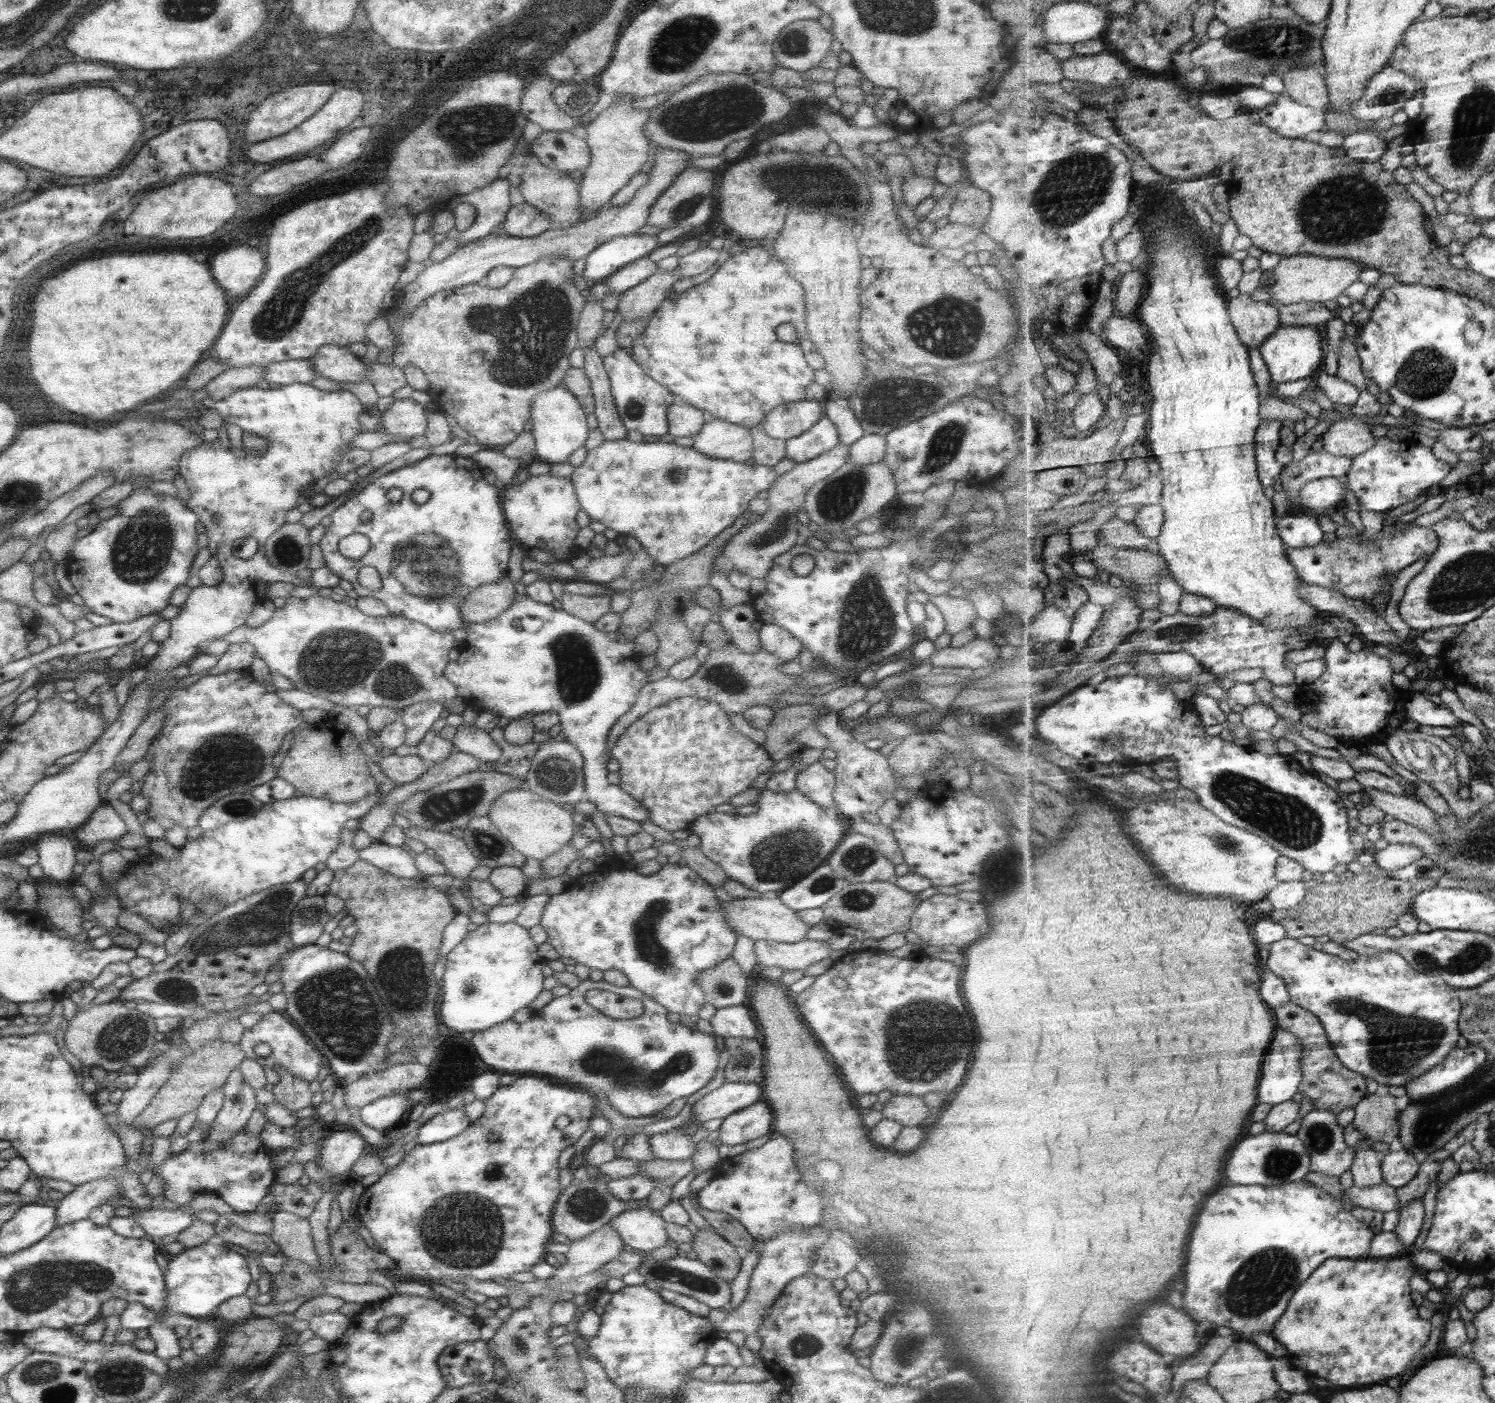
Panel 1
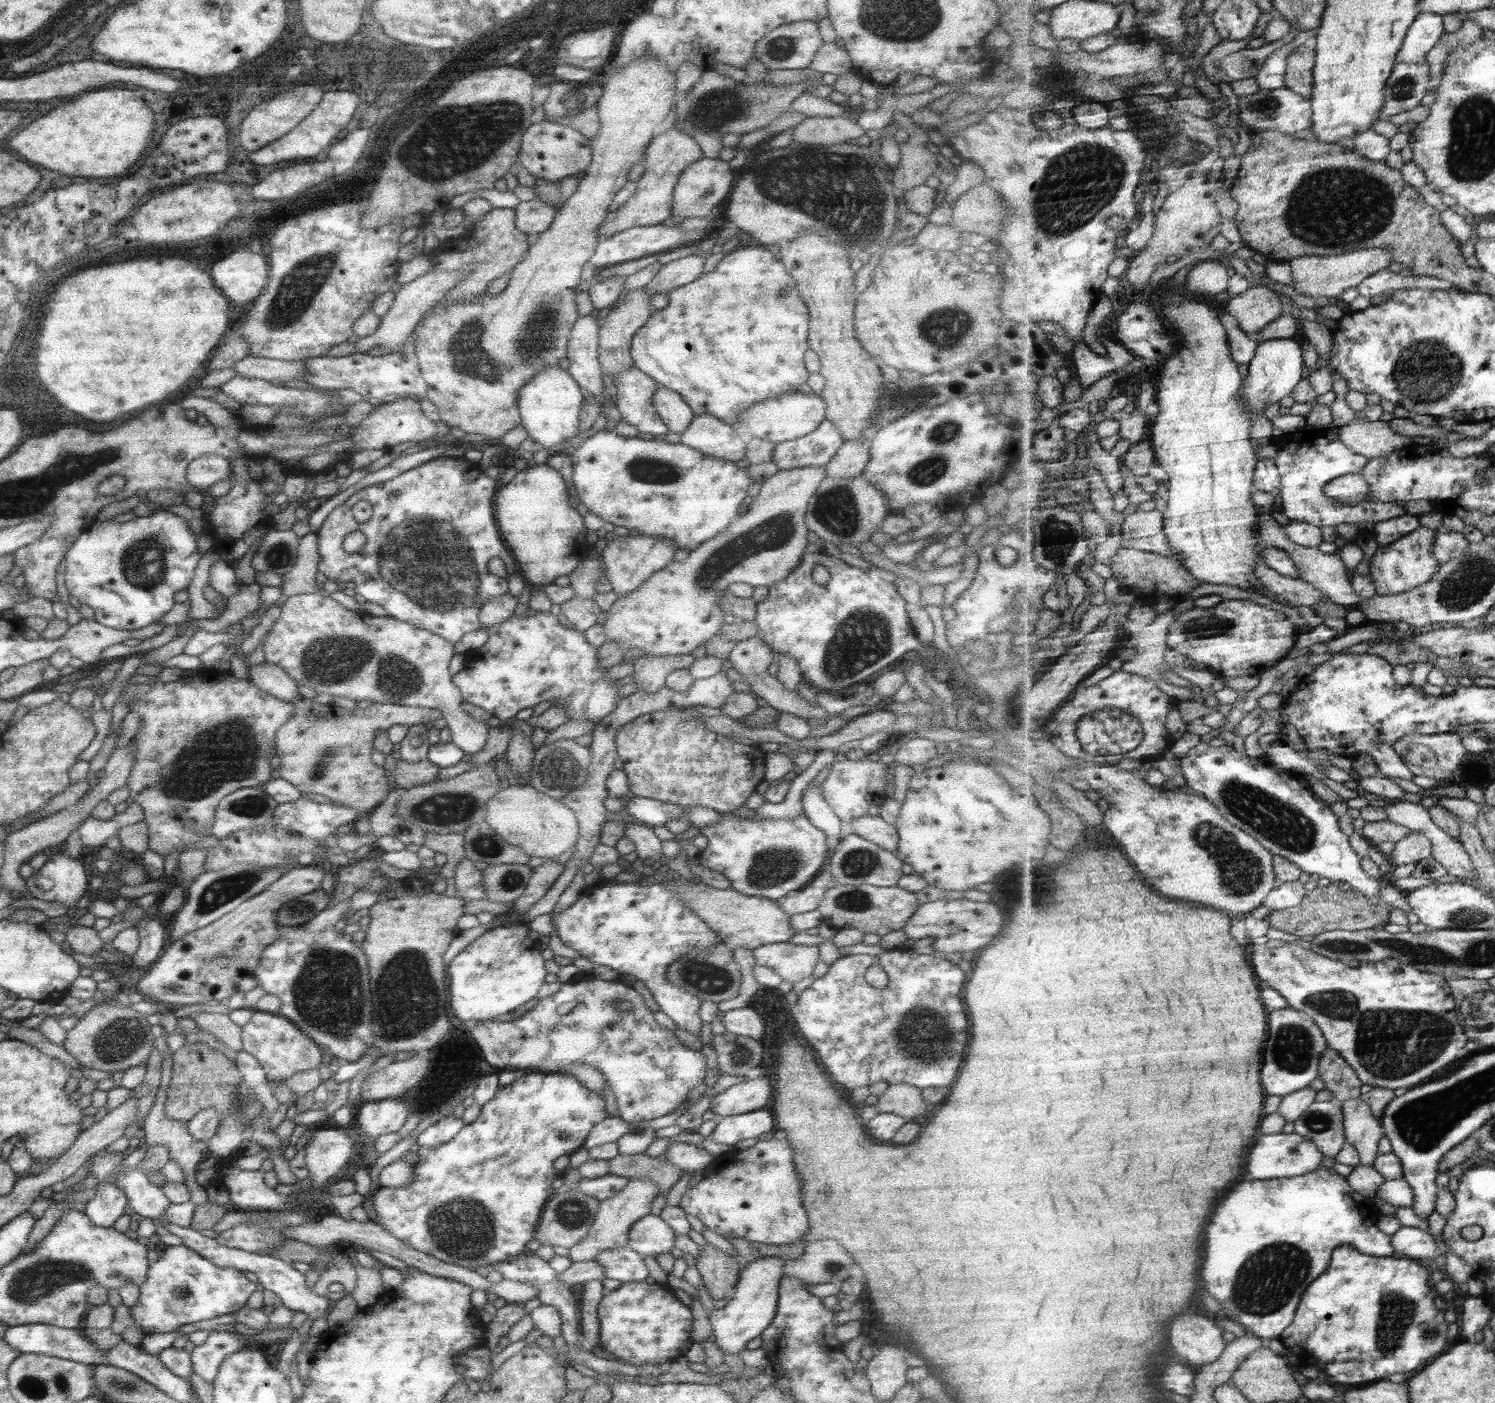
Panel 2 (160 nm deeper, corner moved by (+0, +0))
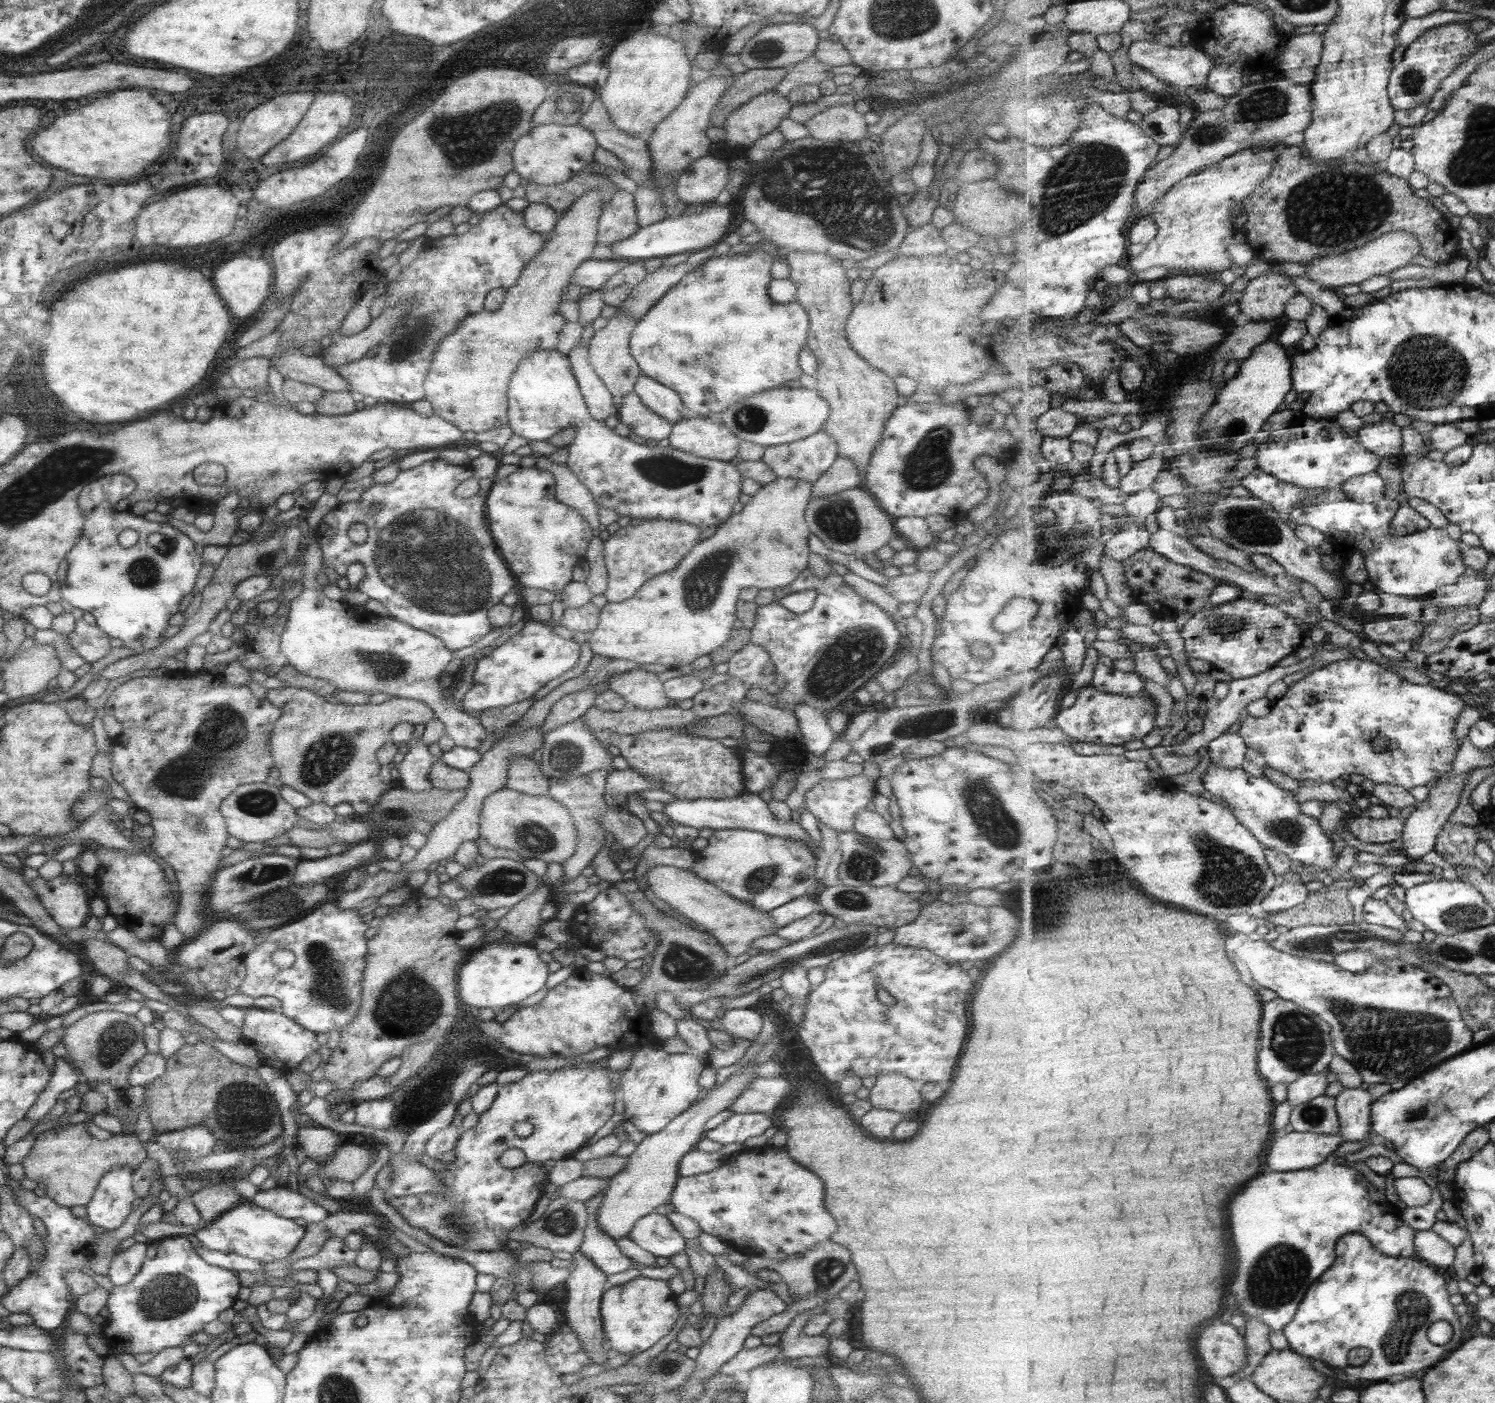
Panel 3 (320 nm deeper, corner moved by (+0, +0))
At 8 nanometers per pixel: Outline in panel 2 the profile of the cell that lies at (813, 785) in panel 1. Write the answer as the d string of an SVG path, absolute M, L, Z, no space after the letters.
M808 783L804 788L801 799L802 814L811 826L818 828L824 834L829 845L834 847L846 833L845 825L826 805L818 786Z

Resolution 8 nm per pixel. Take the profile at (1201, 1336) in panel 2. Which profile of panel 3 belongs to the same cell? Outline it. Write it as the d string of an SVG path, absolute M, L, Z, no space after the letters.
M1221 1320L1211 1322L1197 1338L1197 1352L1211 1374L1211 1380L1237 1375L1247 1364L1247 1340L1232 1326Z

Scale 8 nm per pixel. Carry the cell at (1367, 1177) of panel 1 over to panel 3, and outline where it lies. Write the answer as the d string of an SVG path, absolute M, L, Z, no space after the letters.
M1344 1087L1335 1098L1344 1141L1361 1144L1373 1137L1374 1100L1368 1089Z

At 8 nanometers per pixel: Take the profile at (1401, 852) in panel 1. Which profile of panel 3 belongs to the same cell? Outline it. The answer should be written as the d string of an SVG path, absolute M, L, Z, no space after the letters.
M1469 771L1462 775L1455 775L1448 781L1441 781L1438 785L1429 788L1428 797L1417 804L1416 810L1413 811L1404 821L1404 835L1402 836L1401 853L1407 857L1419 859L1425 854L1429 854L1431 850L1434 850L1438 841L1439 833L1443 830L1443 827L1451 814L1457 810L1459 806L1459 798L1461 798L1461 792L1463 788L1467 786L1471 774Z

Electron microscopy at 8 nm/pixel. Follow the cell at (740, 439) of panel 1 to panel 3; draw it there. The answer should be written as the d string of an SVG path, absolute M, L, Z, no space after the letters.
M712 417L679 419L672 425L668 446L693 456L729 461L740 442L728 428Z

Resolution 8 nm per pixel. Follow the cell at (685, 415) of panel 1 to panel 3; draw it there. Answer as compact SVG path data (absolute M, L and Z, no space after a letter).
M638 376L632 392L647 408L651 409L651 412L663 417L667 422L675 424L682 418L683 405L679 395L652 378Z

